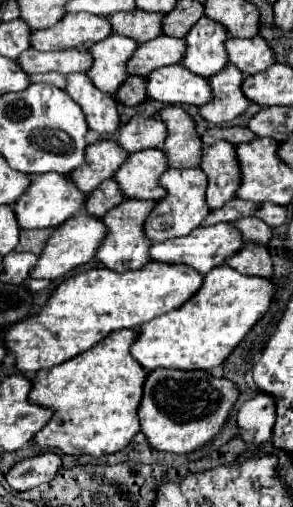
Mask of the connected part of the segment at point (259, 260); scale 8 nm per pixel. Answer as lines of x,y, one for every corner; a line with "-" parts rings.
244,244
224,264
228,264
230,268
238,270
244,276
260,276
260,278
272,276
272,258
270,258
268,248
264,248
264,246

